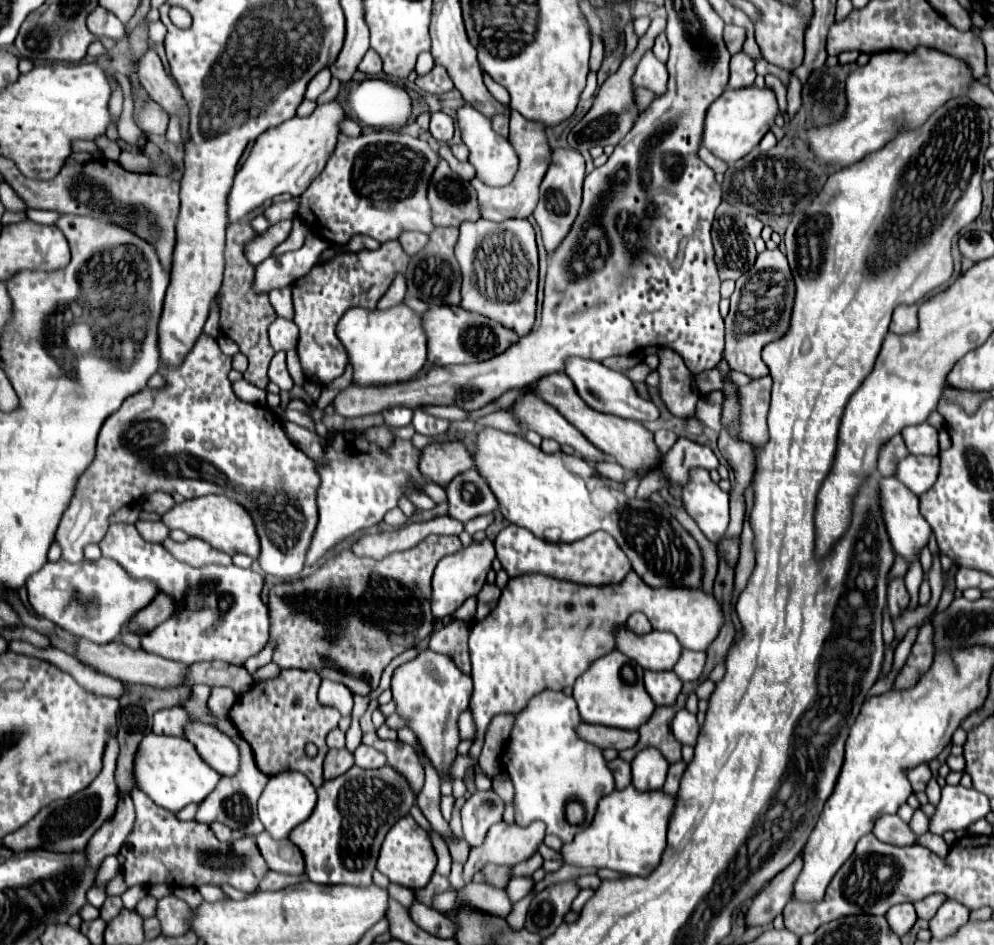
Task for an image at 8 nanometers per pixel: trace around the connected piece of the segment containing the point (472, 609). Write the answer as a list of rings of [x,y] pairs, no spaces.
[[[476,597],[468,598],[454,614],[451,615],[453,619],[462,620],[465,622],[472,621],[476,613]]]

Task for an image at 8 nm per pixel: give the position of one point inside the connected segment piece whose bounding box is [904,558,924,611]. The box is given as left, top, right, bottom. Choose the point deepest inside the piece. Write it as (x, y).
(914, 577)

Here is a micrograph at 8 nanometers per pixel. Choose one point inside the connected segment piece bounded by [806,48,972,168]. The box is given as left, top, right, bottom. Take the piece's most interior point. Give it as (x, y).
(878, 96)

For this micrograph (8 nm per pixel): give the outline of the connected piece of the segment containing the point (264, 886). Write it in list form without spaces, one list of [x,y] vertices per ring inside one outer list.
[[[268,870],[266,876],[260,880],[260,890],[282,890],[286,886],[292,886],[292,884],[298,884],[298,882],[304,882],[308,880],[306,874],[302,876],[288,876],[288,874],[280,874],[280,872],[274,872],[274,870]]]

